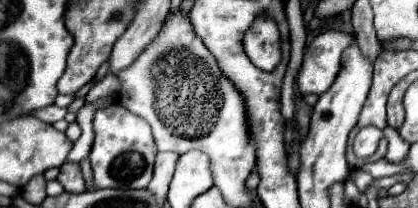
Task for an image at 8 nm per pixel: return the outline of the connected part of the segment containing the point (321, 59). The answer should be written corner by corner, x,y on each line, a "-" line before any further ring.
327,30
305,48
303,66
297,74
301,94
323,94
341,68
341,52
353,42
353,34

